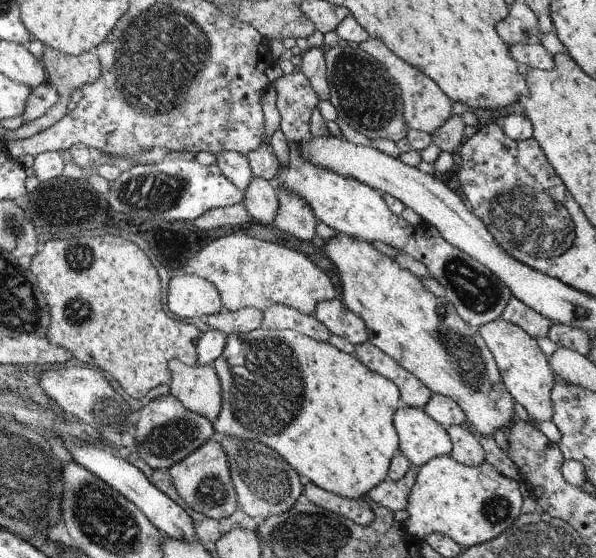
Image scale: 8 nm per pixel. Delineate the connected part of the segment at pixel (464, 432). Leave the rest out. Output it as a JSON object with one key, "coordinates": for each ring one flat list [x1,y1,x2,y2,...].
{"coordinates":[[451,425,446,428,452,440,450,455,461,464,477,466,485,462,484,449,479,438,468,425]]}

